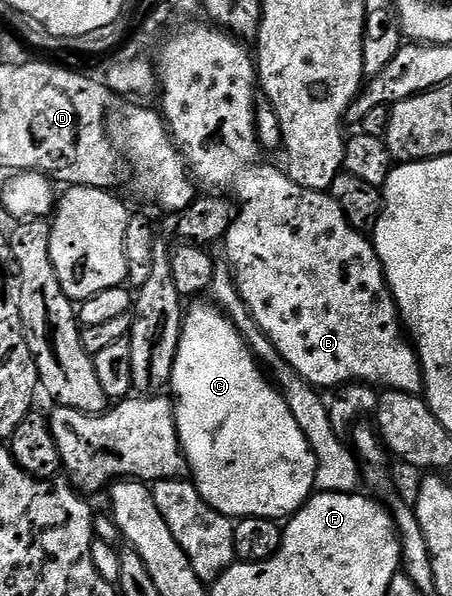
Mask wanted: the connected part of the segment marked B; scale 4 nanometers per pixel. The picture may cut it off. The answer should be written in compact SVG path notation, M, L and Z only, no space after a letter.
M205 22L194 23L191 27L182 27L162 47L156 62L156 75L160 80L160 95L162 91L162 107L160 114L166 120L166 126L170 129L170 136L178 144L182 158L188 164L188 170L199 184L206 187L215 187L215 192L230 193L234 191L235 200L242 199L242 207L237 208L234 220L230 228L226 230L224 244L226 243L225 258L230 261L230 269L234 276L234 284L238 287L240 297L248 305L252 317L264 329L264 333L272 341L272 345L292 365L292 369L304 381L308 381L316 389L322 387L334 387L341 389L347 383L365 383L375 389L387 391L399 391L400 393L421 396L424 388L422 385L422 366L418 364L418 352L414 350L411 340L404 334L404 324L398 313L398 306L394 304L394 294L386 284L386 274L382 271L382 263L374 251L374 244L363 232L352 229L340 213L340 205L336 205L334 198L325 191L313 191L296 185L286 176L281 166L273 167L270 163L262 163L264 152L258 142L258 130L254 124L254 105L256 102L256 88L258 87L258 73L256 59L245 42L239 41L235 36Z

